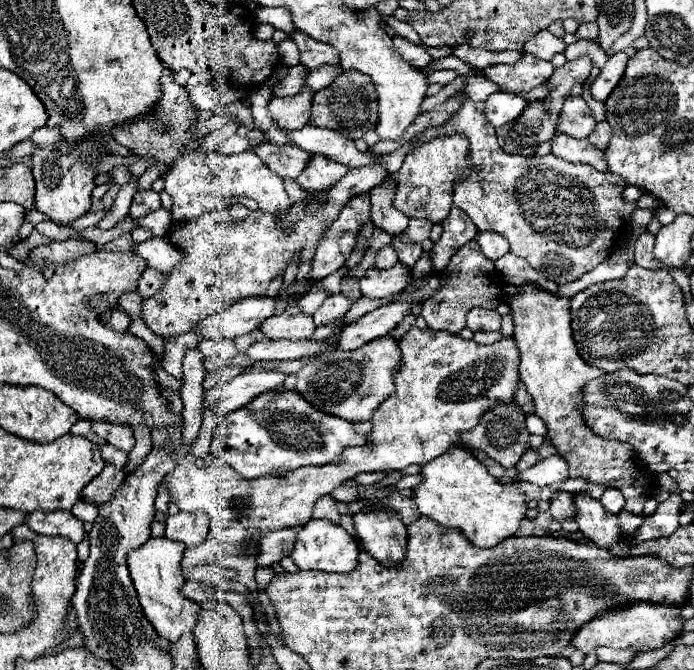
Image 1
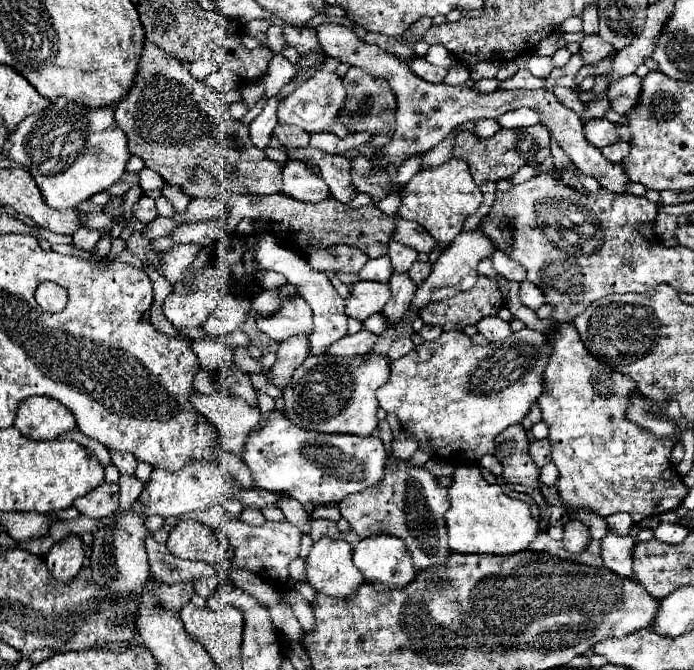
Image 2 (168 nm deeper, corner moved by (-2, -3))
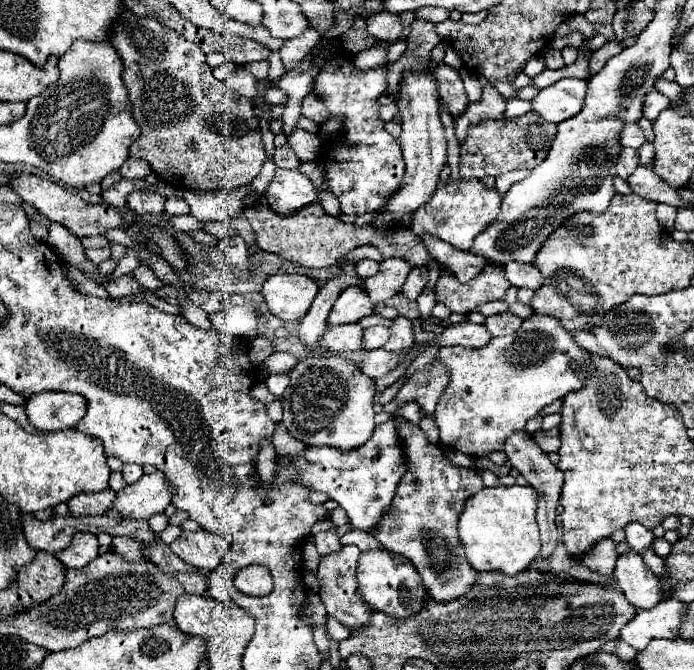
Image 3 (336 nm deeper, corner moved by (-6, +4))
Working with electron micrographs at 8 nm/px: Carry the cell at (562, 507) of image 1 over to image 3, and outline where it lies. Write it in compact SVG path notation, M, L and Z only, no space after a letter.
M600 539L600 543L596 543L592 547L592 551L586 551L586 555L582 555L582 563L588 565L592 571L600 571L604 575L610 575L616 563L616 549L612 539Z

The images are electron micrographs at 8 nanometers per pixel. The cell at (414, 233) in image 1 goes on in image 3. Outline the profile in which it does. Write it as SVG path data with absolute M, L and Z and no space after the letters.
M398 257L384 259L380 263L380 271L374 277L366 279L362 287L368 291L372 303L380 307L384 305L386 299L400 293L408 271L410 271L410 263L406 263L406 259L398 259Z

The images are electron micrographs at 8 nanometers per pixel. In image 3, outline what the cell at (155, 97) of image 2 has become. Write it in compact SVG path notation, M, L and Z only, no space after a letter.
M128 9L114 27L112 45L122 57L122 81L128 89L134 121L142 129L140 137L130 147L132 157L146 159L152 171L176 189L236 189L250 183L260 173L266 151L262 145L262 133L256 129L258 119L254 105L212 75L206 55L198 45L182 39L176 31L162 27L156 19L138 17Z

